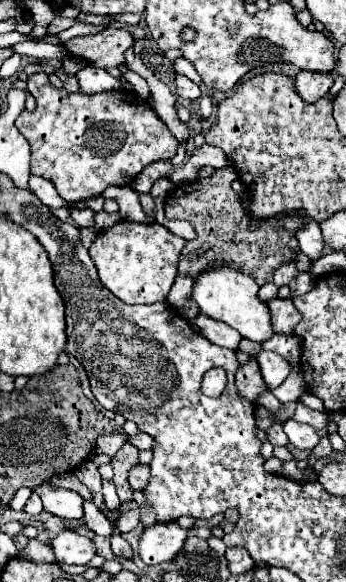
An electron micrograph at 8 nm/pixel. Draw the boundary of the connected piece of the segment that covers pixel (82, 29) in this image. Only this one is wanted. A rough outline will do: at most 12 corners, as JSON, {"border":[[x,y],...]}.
{"border":[[78,23],[58,37],[62,43],[76,35],[94,35],[104,31],[108,25],[86,25]]}

